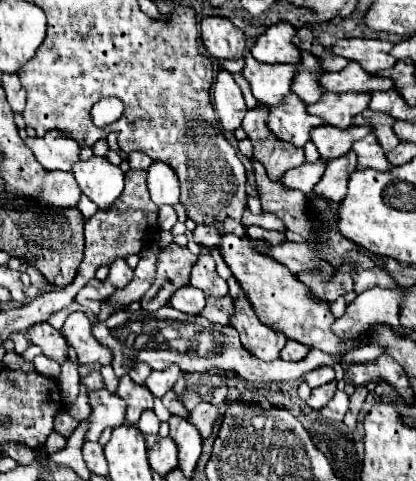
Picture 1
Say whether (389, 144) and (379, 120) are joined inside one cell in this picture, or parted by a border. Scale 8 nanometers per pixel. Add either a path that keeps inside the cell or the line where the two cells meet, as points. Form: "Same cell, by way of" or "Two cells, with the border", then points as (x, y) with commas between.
Same cell, by way of (383, 133)

